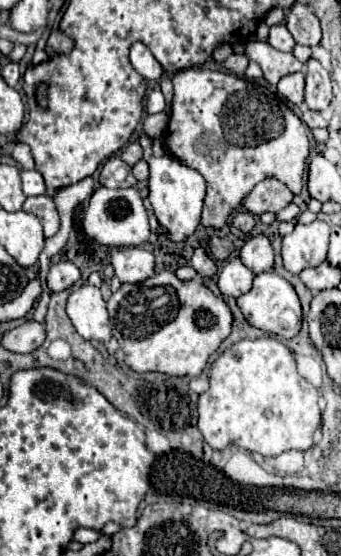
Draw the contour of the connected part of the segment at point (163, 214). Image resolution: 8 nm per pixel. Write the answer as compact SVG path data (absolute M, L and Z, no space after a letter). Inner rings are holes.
M172 155L166 157L150 157L146 159L150 165L150 203L152 209L158 217L158 223L168 229L168 237L172 241L182 241L188 235L194 233L194 229L200 225L200 213L202 213L202 201L204 201L204 191L206 191L206 181L204 177L190 169L188 165L182 165Z

